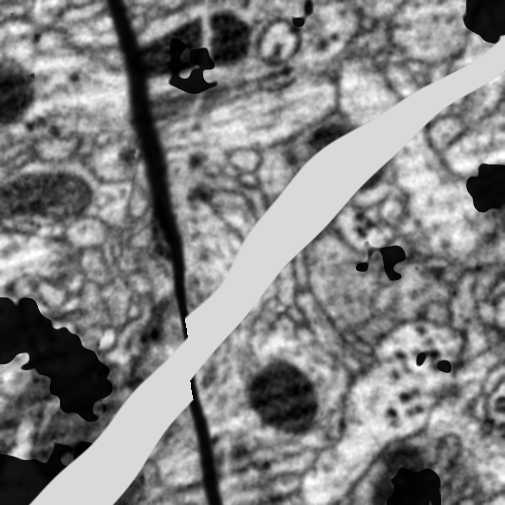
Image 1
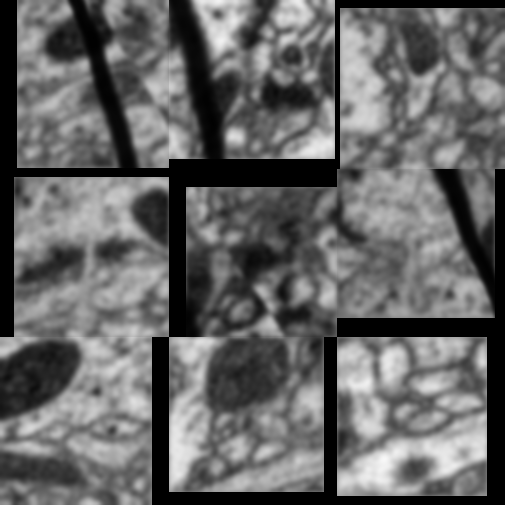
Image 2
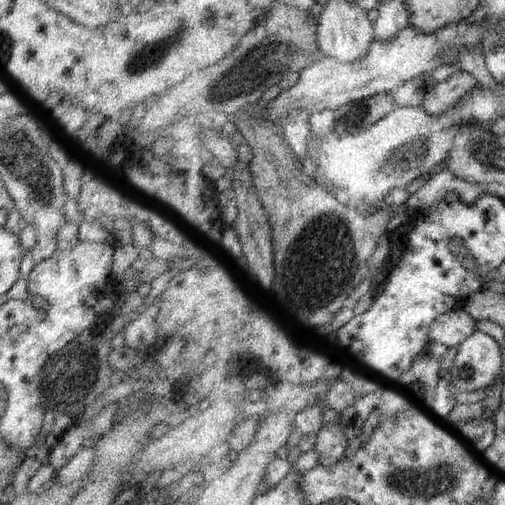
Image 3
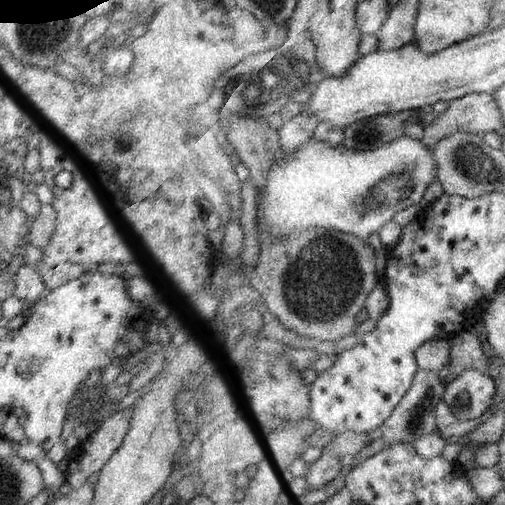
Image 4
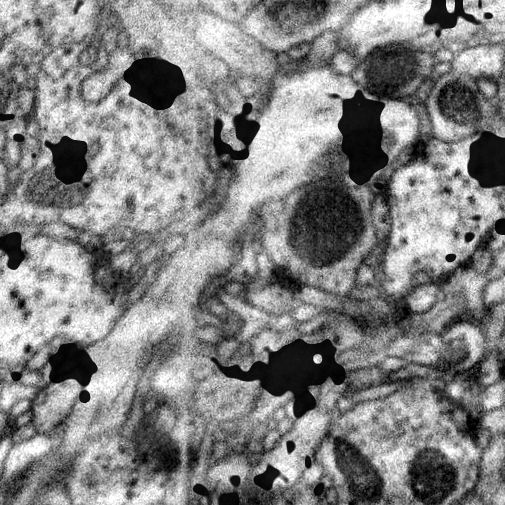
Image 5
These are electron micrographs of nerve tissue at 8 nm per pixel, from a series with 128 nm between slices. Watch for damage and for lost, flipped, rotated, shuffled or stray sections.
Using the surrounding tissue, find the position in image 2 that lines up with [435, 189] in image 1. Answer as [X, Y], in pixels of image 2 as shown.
[386, 484]

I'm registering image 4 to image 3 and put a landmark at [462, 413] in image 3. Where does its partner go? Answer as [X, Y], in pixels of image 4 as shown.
[461, 436]

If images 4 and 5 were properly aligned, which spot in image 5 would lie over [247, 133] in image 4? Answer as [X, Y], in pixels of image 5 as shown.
[251, 71]

